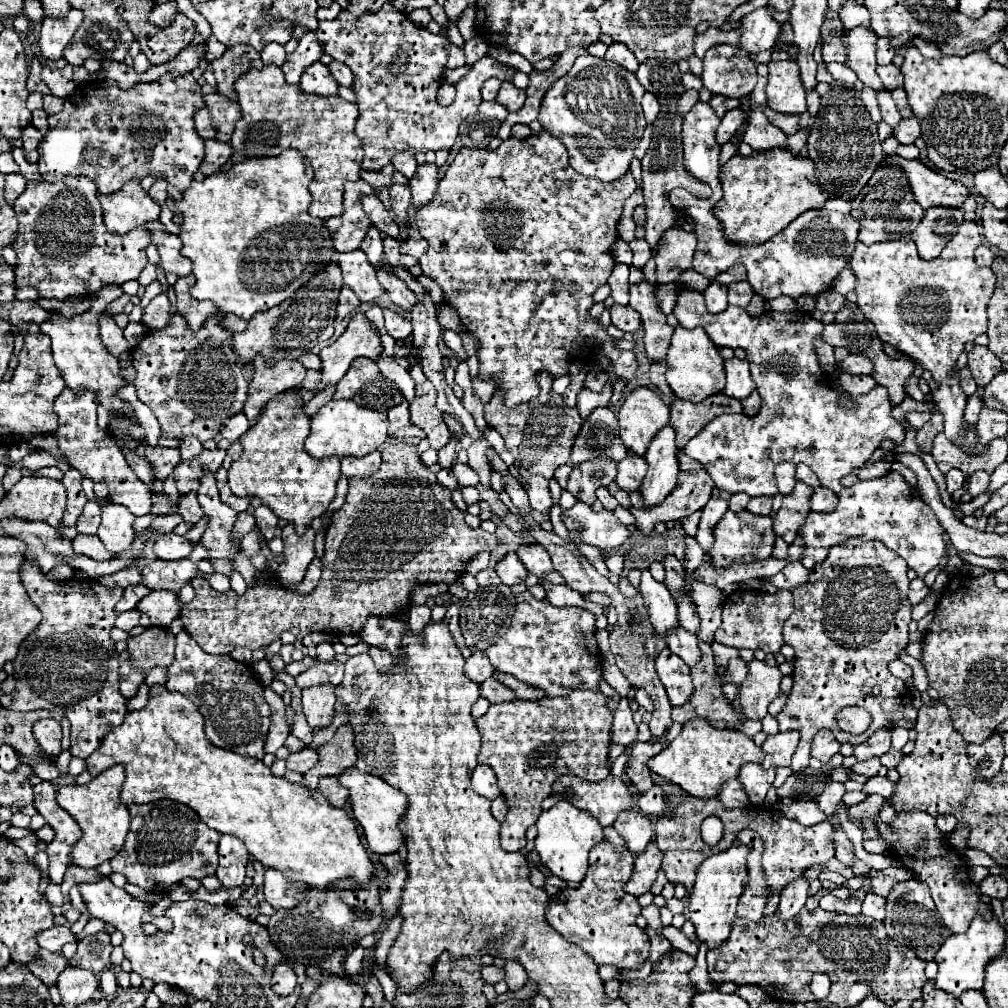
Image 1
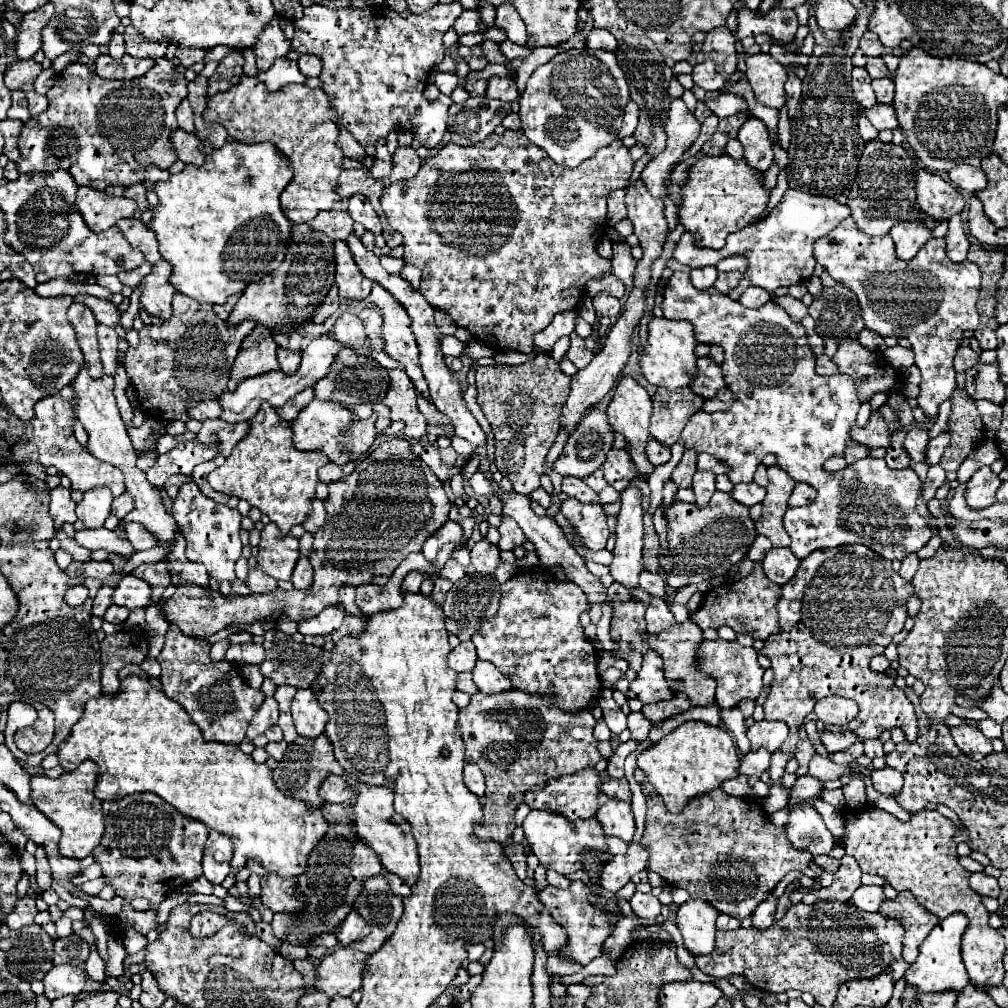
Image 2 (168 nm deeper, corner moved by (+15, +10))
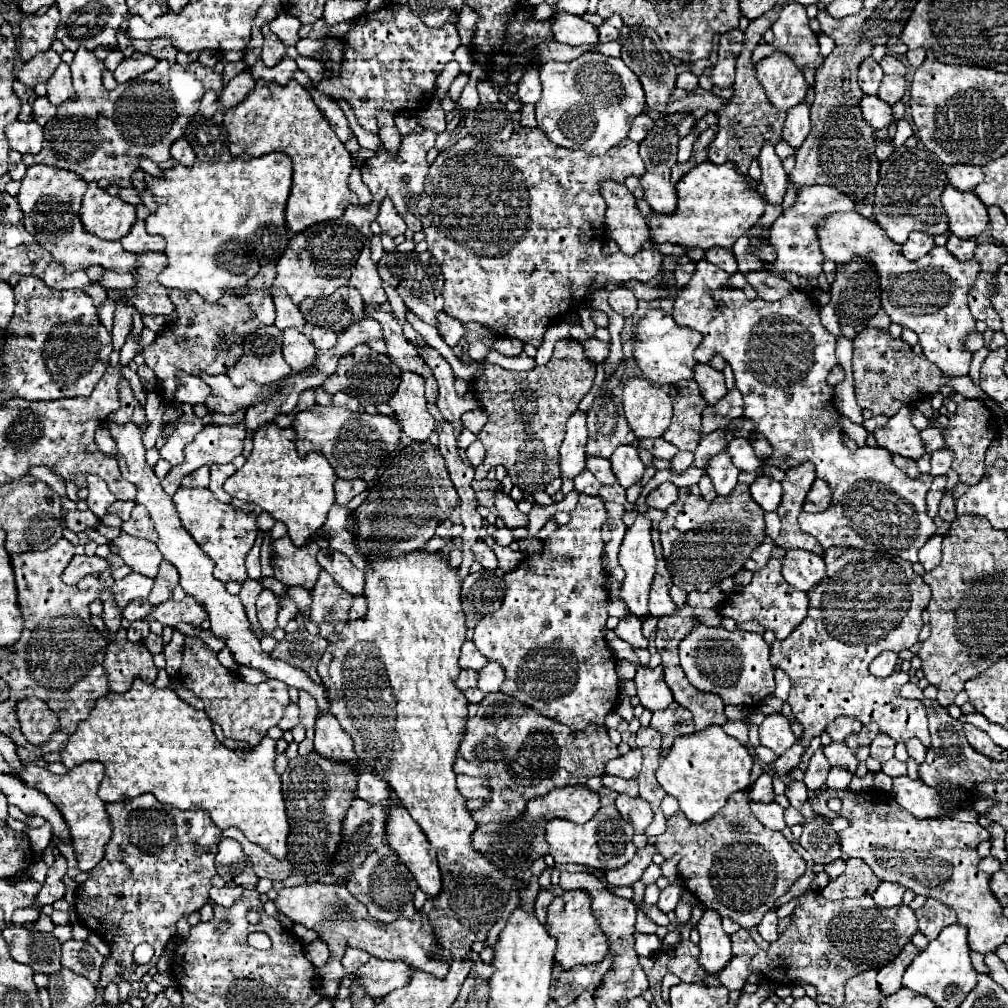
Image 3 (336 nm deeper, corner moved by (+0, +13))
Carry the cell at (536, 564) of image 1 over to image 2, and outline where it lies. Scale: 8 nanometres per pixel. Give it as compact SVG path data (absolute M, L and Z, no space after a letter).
M502 514L502 524L498 526L498 532L500 532L500 542L498 542L500 550L512 550L514 546L522 546L522 542L526 540L524 532L520 532L520 526L504 514Z

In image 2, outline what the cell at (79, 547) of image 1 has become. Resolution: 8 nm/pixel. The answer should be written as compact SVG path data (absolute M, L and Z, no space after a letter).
M106 528L80 530L76 532L76 542L88 550L108 550L122 558L130 558L134 554L134 548L132 544L128 544L128 540L118 538L114 530L106 530Z

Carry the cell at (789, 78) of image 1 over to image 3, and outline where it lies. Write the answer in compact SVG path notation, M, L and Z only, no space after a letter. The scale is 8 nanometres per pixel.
M775 51L771 57L761 59L757 65L757 77L765 87L769 101L777 109L791 109L807 95L807 83L801 69L785 53Z

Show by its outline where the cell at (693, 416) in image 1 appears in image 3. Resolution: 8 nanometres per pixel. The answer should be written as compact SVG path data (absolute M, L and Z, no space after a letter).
M693 379L671 385L669 397L673 403L673 419L663 437L681 451L695 451L701 441L701 413L707 401L703 401L699 385Z

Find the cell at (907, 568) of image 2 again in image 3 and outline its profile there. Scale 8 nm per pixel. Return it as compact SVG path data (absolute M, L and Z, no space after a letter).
M941 535L931 537L921 549L919 549L919 563L925 567L925 571L931 571L941 561Z

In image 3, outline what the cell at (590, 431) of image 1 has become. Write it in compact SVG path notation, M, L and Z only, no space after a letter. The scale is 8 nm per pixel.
M659 437L659 439L641 439L639 441L639 449L647 449L653 457L665 459L665 461L673 459L677 455L677 451L679 451L675 445L671 445L663 437Z

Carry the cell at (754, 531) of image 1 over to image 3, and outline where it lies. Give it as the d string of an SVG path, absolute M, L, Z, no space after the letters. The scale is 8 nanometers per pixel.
M737 483L737 487L727 497L715 497L713 501L705 501L699 493L699 487L687 487L679 489L679 499L665 509L665 519L659 523L661 533L661 545L663 545L663 557L667 563L667 569L671 573L673 585L685 589L685 591L707 591L713 585L719 585L721 579L733 577L739 569L743 569L747 557L751 557L753 549L757 549L765 541L765 511L759 509L759 505L753 501L749 487L743 483Z

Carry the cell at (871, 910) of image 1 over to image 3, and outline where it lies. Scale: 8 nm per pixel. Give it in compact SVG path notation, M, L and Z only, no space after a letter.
M883 881L877 891L873 893L873 899L879 907L897 907L903 903L903 893L905 887L903 885L895 885L895 883L887 883Z

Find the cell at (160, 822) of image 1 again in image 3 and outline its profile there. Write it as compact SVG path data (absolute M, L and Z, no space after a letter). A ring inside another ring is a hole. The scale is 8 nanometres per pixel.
M151 793L127 801L107 803L105 809L113 825L113 837L105 847L103 861L89 873L89 879L81 883L75 899L75 909L81 923L99 933L111 947L111 957L101 969L101 987L107 987L109 981L119 981L119 975L123 975L127 981L139 981L159 961L167 941L175 935L175 923L183 915L189 915L207 903L211 877L215 875L213 861L217 853L217 839L221 839L221 831L209 819L207 811L195 807L181 811L173 805L159 803L159 799L155 799ZM139 943L153 945L155 955L147 965L135 965L129 969L133 963L133 949Z

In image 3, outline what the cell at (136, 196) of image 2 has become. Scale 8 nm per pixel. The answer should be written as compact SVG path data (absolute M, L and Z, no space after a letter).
M127 187L127 189L121 189L119 191L119 197L125 201L125 203L131 203L131 205L141 205L141 193L133 187Z

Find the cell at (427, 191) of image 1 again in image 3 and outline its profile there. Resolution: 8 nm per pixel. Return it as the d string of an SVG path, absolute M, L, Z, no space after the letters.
M429 129L423 131L423 133L409 133L401 139L399 157L391 157L383 149L379 149L377 157L365 161L363 167L361 167L361 179L369 187L375 207L379 207L383 197L391 197L391 201L395 203L395 209L401 213L401 217L405 219L405 223L411 231L421 231L421 223L413 219L413 215L407 209L407 203L401 201L401 199L409 193L417 195L417 193L423 191L423 181L425 181L425 175L427 175L427 169L429 169L429 163L427 163L425 157L427 157L427 151L435 145L435 137L437 137L437 133L429 131Z

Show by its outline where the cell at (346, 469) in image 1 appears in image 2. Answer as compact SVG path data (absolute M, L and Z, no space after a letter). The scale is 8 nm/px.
M326 464L318 472L318 480L324 484L332 484L332 480L342 480L352 474L356 464L346 464L346 468L336 468L336 464Z

